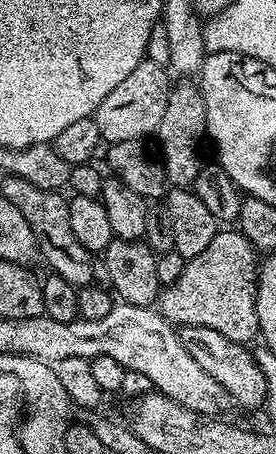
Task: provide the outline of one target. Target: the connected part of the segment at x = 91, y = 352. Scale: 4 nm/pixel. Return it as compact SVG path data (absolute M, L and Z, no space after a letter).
M118 301L112 313L100 317L100 321L79 317L72 323L74 327L66 327L66 331L62 331L62 355L65 357L89 360L112 357L128 371L144 373L144 377L152 381L154 390L172 397L172 401L184 405L184 409L196 409L196 413L218 417L226 413L222 411L232 407L230 394L222 388L220 381L216 381L216 377L204 373L204 369L196 365L192 353L184 349L175 324L165 319L161 310Z

